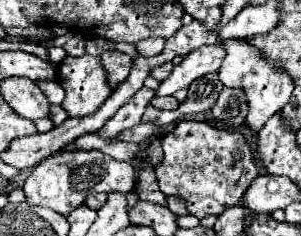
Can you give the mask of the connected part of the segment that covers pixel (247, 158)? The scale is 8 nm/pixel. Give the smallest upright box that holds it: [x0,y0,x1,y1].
[154,121,258,219]

